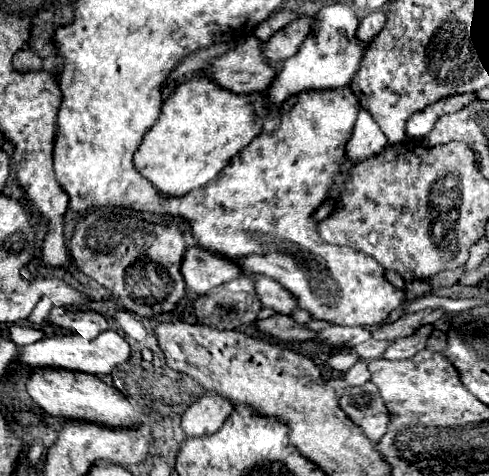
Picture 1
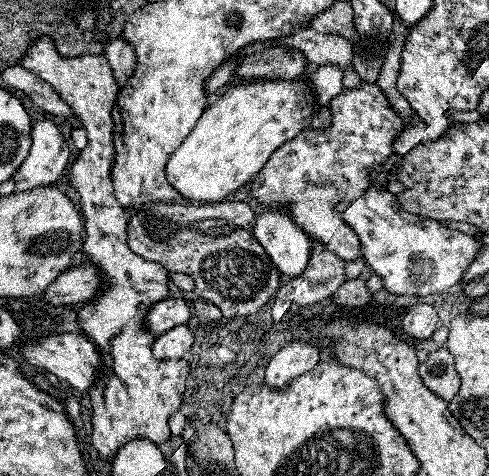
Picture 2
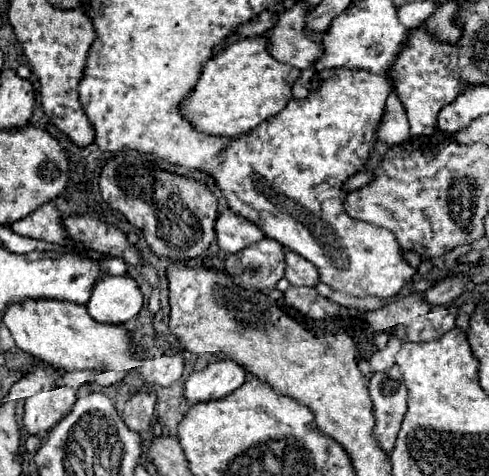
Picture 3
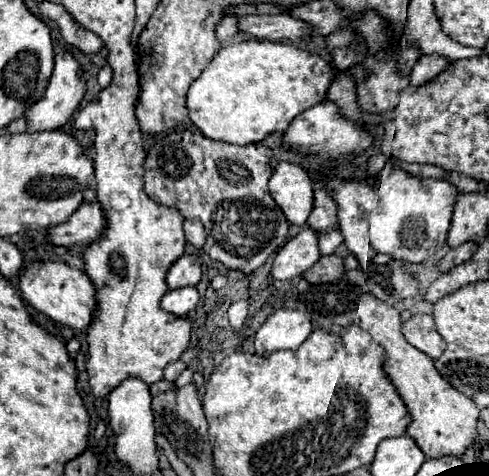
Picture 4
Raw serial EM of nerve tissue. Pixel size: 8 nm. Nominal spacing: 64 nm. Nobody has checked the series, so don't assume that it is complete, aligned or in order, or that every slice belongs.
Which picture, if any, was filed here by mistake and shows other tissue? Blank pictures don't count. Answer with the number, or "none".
none

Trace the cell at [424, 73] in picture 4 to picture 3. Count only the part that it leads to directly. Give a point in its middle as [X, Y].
[394, 129]

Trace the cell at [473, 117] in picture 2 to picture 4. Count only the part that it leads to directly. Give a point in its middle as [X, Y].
[422, 30]

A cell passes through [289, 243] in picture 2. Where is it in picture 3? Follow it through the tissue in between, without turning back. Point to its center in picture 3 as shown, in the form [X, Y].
[234, 233]

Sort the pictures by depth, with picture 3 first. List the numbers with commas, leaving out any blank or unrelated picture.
3, 1, 2, 4

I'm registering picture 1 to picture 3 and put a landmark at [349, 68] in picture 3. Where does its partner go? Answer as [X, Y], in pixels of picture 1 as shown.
[320, 89]

